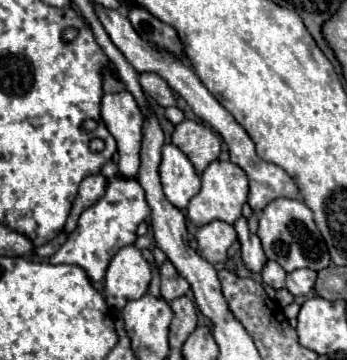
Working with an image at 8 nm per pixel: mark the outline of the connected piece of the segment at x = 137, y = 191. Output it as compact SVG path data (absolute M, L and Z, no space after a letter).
M116 176L114 180L108 182L106 194L92 208L86 208L82 212L76 230L68 236L62 248L54 256L50 256L50 262L80 266L92 282L100 282L114 254L122 246L136 242L138 224L144 222L148 216L150 216L150 206L146 202L144 188L138 184L138 180L126 180L126 178Z

